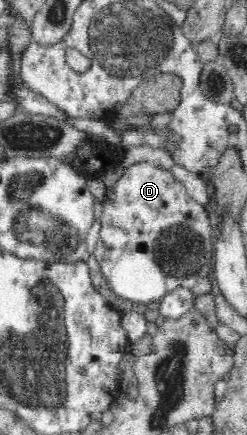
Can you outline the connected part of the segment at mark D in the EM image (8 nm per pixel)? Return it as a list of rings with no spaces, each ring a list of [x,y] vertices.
[[[149,161],[134,163],[125,168],[121,177],[105,192],[100,218],[99,239],[94,248],[103,276],[110,289],[123,300],[148,305],[159,302],[174,289],[191,289],[211,274],[214,241],[210,218],[203,204],[195,201],[169,170]]]

